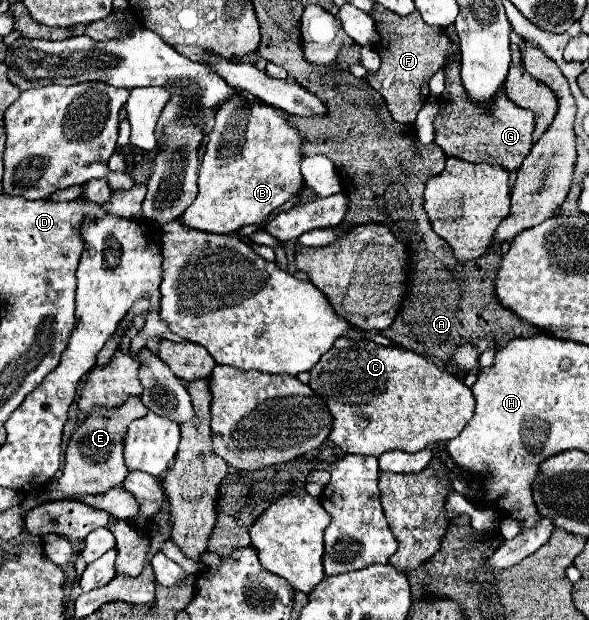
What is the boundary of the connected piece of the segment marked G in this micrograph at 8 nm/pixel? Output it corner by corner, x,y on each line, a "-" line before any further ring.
448,58
444,72
446,72
446,90
440,98
436,98
440,110
434,118
434,134
436,134
434,142
446,152
446,156
456,156
468,162
500,164
510,172
518,170
532,148
534,114
510,102
502,86
498,90
498,100
494,100
494,112
486,116
486,112
482,112
478,104
470,104
470,98
466,96
466,90
462,88
460,60

